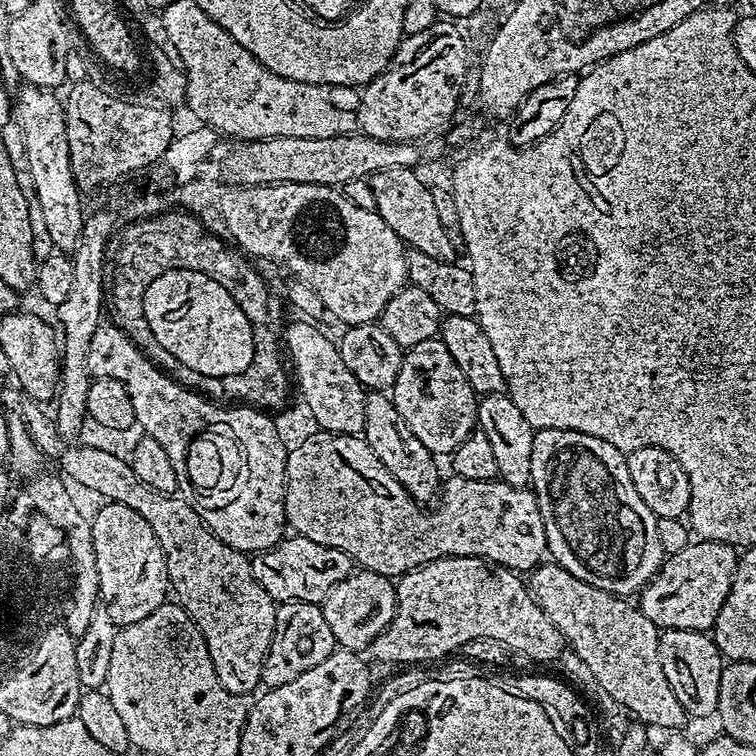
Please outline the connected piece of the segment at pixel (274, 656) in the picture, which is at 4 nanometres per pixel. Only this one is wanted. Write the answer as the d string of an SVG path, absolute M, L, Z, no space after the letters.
M282 604L276 610L276 625L270 642L270 650L264 659L260 683L265 689L286 686L286 682L294 682L306 670L314 670L320 662L326 662L338 645L326 624L326 619L316 610L304 606Z

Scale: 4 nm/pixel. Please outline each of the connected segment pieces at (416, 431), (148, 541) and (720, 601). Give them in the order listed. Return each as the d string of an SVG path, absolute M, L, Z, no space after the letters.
M438 338L427 340L403 353L396 384L390 389L390 399L398 410L401 422L412 431L414 438L418 438L424 450L431 452L433 457L451 457L467 442L469 436L477 431L478 394L472 389L470 382L466 382L466 374L458 370L458 362L450 358L450 350L446 350L446 346Z
M104 504L90 523L90 531L102 611L120 628L142 622L142 618L154 614L166 603L170 592L164 558L148 524L126 506Z
M700 540L689 543L682 554L667 557L660 566L655 578L638 596L638 607L654 626L661 630L690 630L691 632L708 632L715 629L716 619L732 589L732 579L736 573L738 552L733 545L718 544L713 540Z

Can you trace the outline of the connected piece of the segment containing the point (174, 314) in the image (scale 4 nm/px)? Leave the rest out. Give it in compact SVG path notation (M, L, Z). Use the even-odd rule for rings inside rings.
M174 270L154 278L146 286L144 295L144 326L149 337L156 339L156 344L164 352L169 352L178 363L200 376L209 376L217 382L231 376L242 374L250 366L254 357L254 334L246 314L234 302L234 298L218 282L214 282L202 273L194 270Z

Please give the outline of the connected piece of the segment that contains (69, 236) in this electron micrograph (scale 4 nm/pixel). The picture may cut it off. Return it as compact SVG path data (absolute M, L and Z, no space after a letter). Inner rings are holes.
M24 86L21 89L21 92L18 94L16 92L14 96L14 124L20 127L18 132L23 137L26 173L32 180L32 192L34 197L36 196L37 206L40 207L40 220L44 223L44 232L48 235L49 242L56 247L53 249L68 254L79 240L86 212L80 209L81 193L77 189L76 180L72 177L72 164L69 163L68 133L64 130L64 109L61 101L58 102L52 97L55 95L43 89L31 86Z

